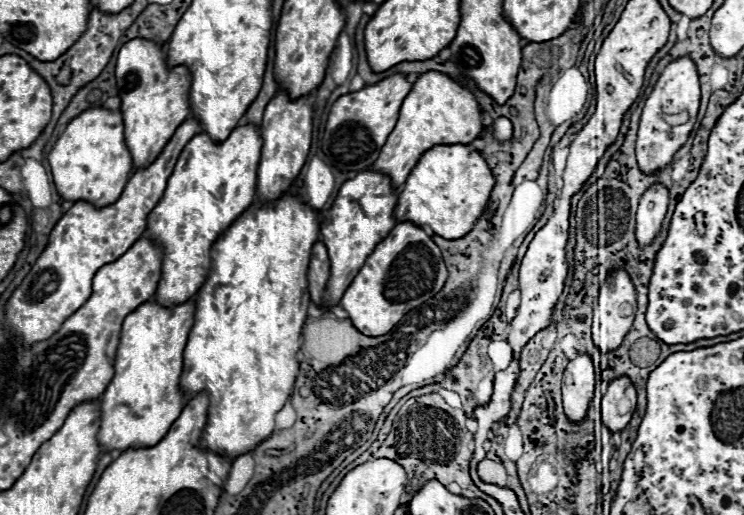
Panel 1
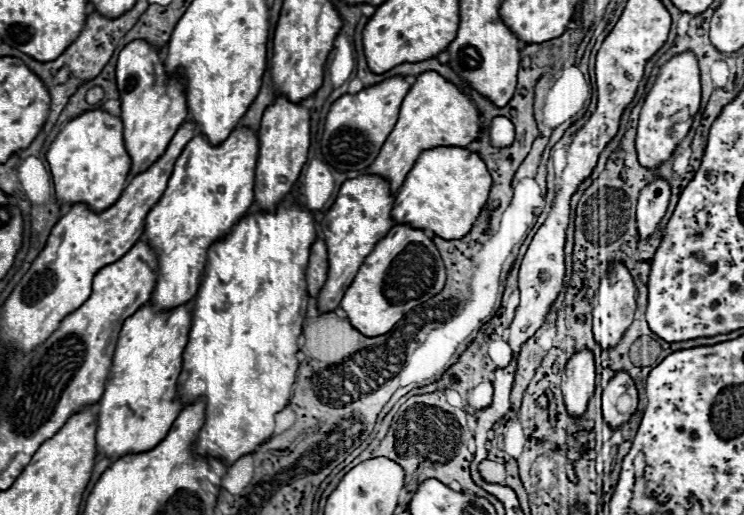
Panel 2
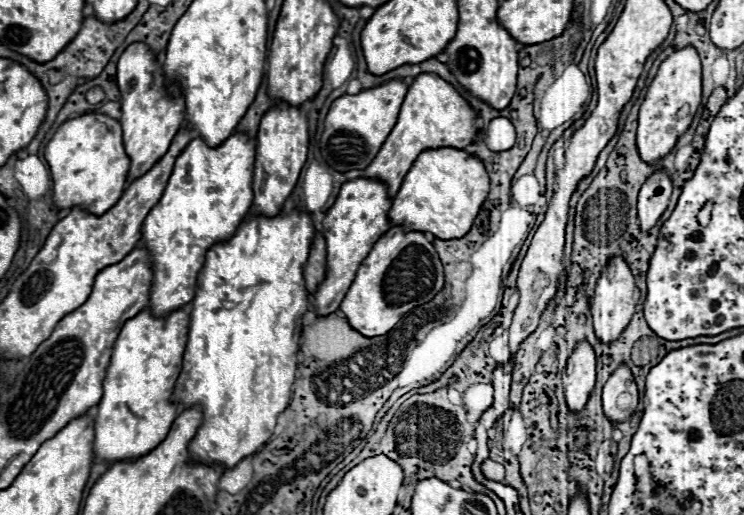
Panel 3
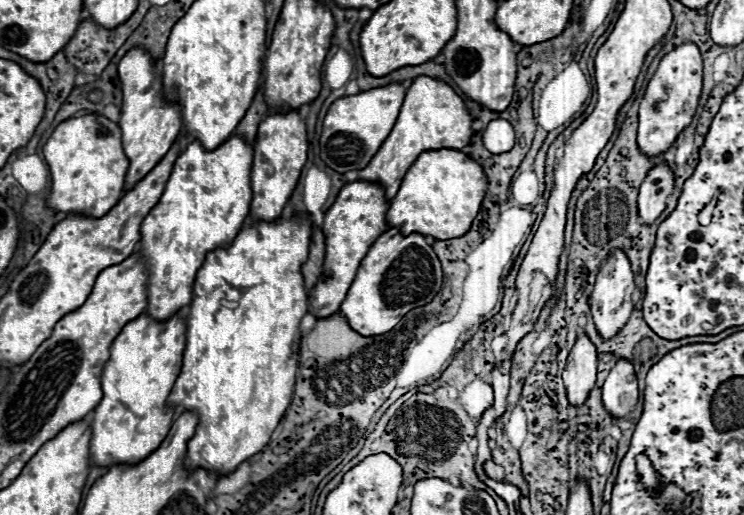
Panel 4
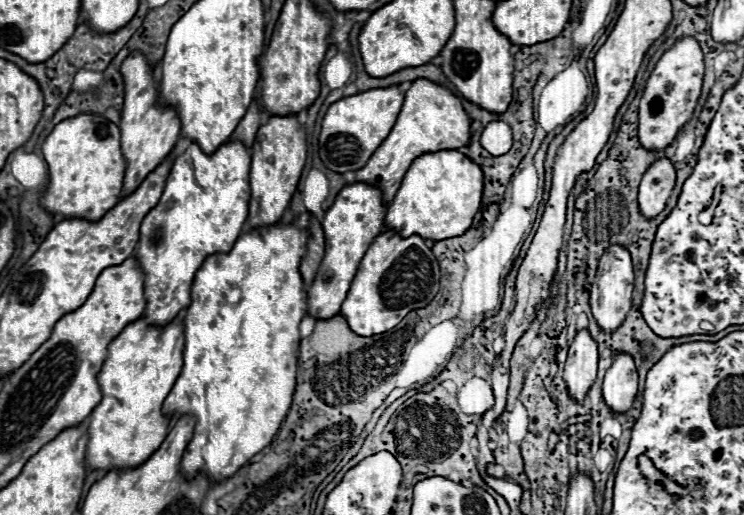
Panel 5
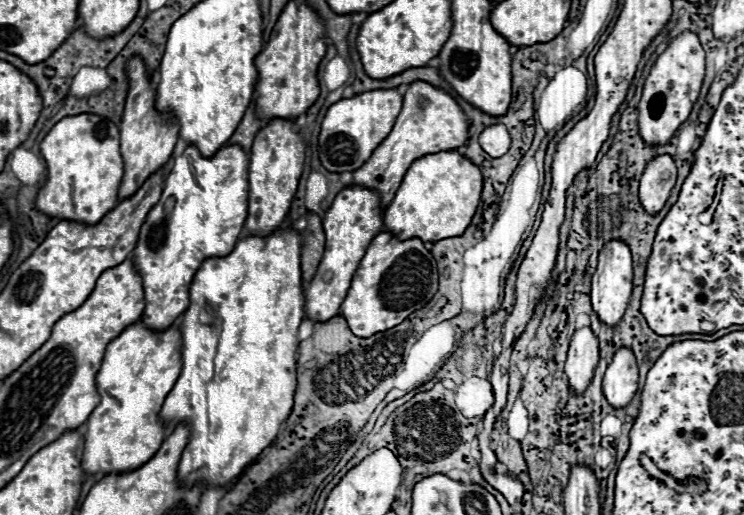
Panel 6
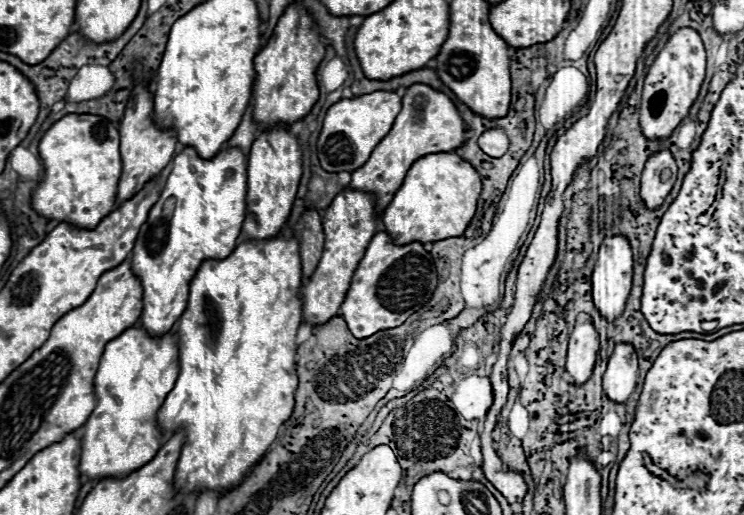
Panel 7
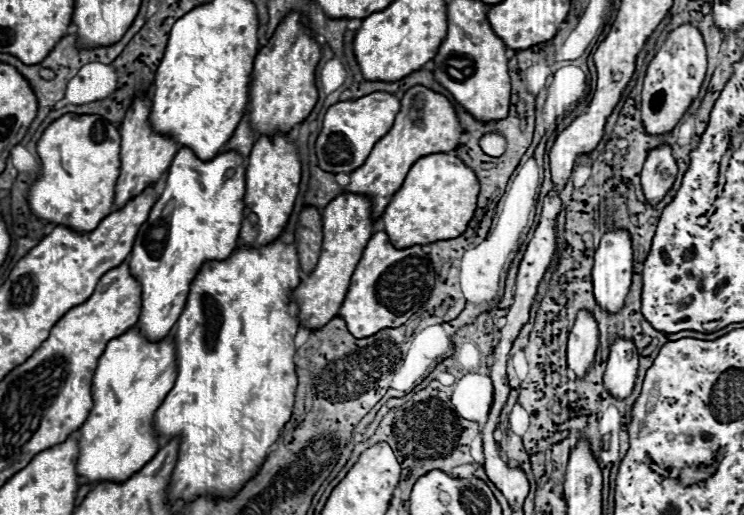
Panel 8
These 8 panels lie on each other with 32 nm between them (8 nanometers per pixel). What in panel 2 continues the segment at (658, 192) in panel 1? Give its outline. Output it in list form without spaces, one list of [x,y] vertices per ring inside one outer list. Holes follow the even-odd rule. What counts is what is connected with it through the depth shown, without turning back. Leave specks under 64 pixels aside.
[[[654,180],[650,182],[640,198],[638,198],[638,236],[642,240],[648,240],[660,226],[660,220],[666,214],[666,206],[668,206],[668,198],[670,198],[670,186],[664,180]]]

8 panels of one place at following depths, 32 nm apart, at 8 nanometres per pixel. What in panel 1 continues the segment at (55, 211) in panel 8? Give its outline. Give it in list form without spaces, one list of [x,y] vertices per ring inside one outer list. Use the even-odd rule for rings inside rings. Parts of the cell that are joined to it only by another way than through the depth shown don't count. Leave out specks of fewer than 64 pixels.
[[[108,108],[84,110],[66,126],[48,160],[62,200],[86,200],[96,208],[116,202],[132,172],[132,154],[124,140],[122,112]]]

